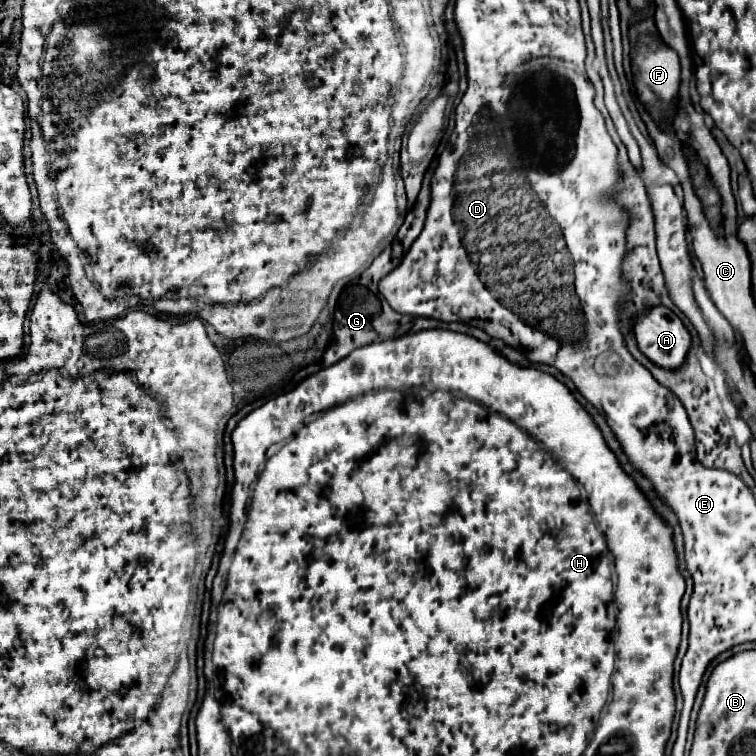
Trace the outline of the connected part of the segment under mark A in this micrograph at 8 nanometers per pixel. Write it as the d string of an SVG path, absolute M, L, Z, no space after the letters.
M653 307L635 321L637 345L653 363L665 369L681 367L691 347L683 321L667 307Z

